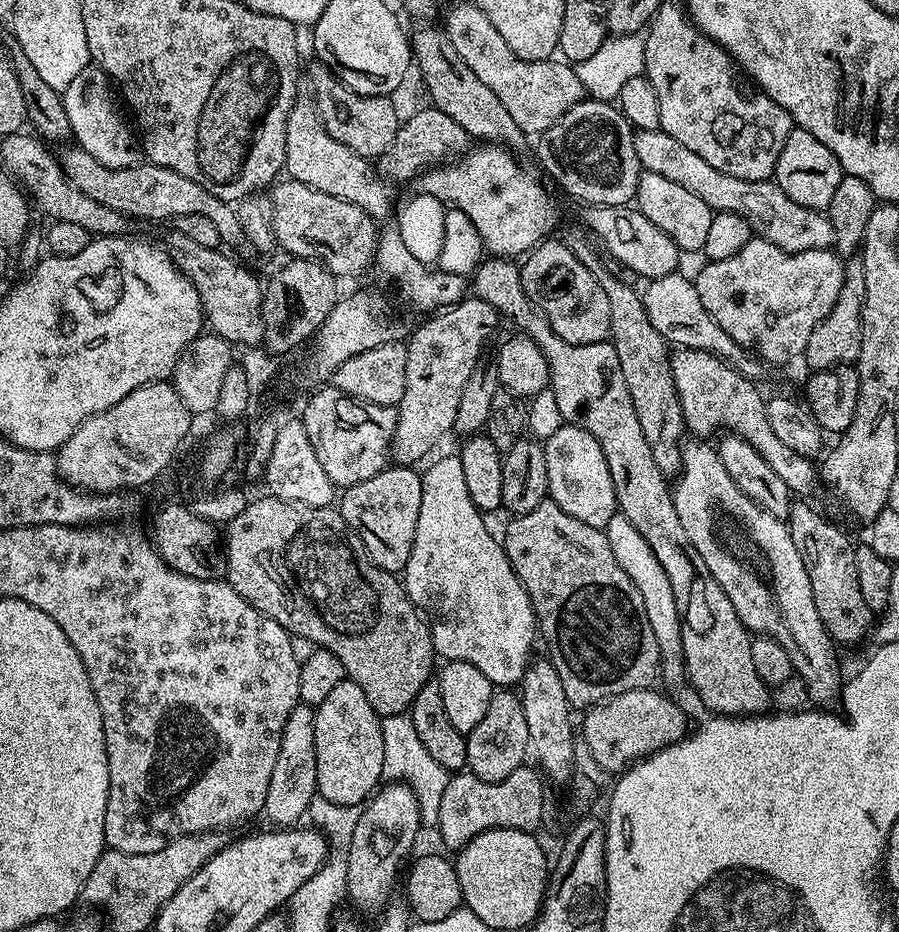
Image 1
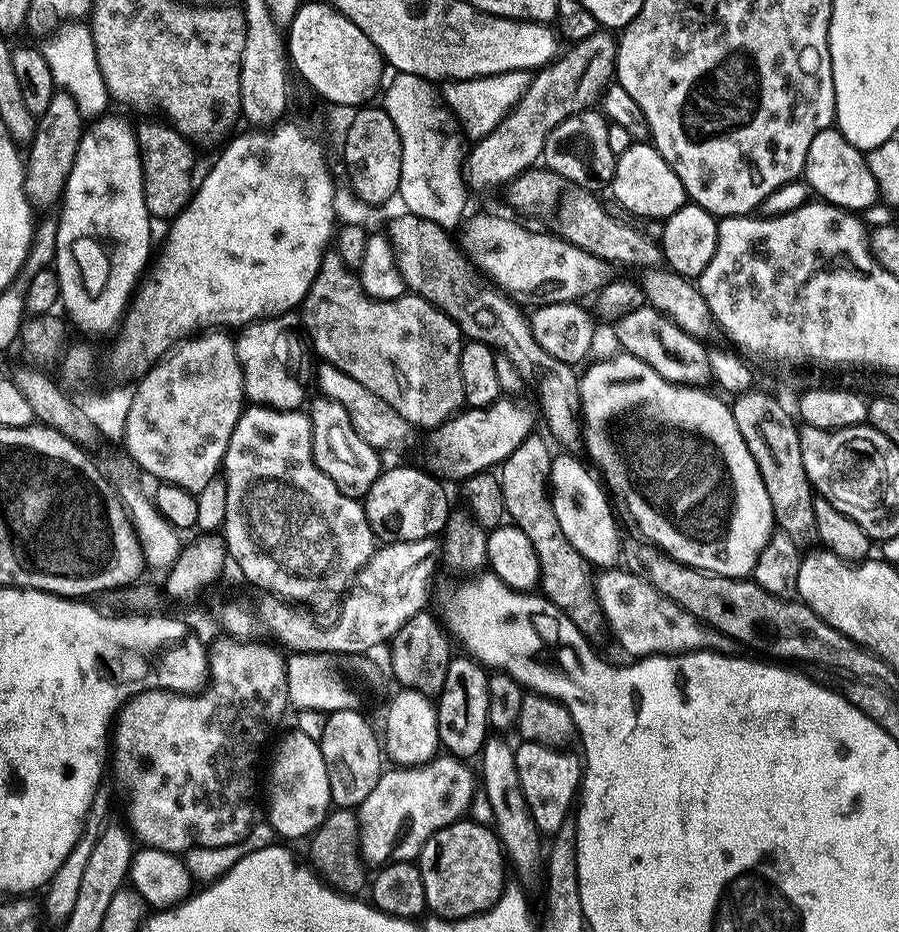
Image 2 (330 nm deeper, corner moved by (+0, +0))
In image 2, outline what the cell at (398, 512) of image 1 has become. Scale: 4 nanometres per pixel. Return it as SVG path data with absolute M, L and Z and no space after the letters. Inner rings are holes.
M385 467L362 498L370 530L377 541L397 544L436 538L443 533L450 511L445 485L433 473L420 468Z

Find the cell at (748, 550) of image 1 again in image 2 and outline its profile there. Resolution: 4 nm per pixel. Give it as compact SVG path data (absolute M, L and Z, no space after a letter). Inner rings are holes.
M627 354L619 355L620 356L614 357L613 360L600 360L597 362L597 364L589 363L587 367L583 369L583 371L585 370L585 372L582 372L582 375L580 376L580 412L582 415L582 442L586 448L588 446L588 454L593 460L591 460L591 463L595 465L598 470L598 467L600 467L601 472L605 476L603 476L603 479L606 481L607 487L609 489L620 488L621 494L624 495L624 504L626 507L628 507L628 512L630 515L632 515L633 522L636 523L638 527L640 527L641 533L639 532L639 535L641 537L647 538L649 541L651 541L651 543L655 544L657 548L661 548L661 550L663 550L667 556L673 556L674 559L678 562L682 562L683 564L685 564L686 566L690 566L691 568L697 568L699 572L713 572L714 574L718 574L719 576L734 578L735 580L742 580L751 577L754 566L758 562L758 554L762 554L762 550L766 550L766 542L770 542L772 533L776 528L776 519L774 518L774 510L770 506L770 494L766 494L766 486L762 486L762 474L758 474L758 466L754 462L754 454L750 454L750 446L746 446L746 438L742 438L741 432L738 431L738 422L734 422L734 414L732 413L731 407L729 407L727 403L723 404L723 402L719 400L719 398L721 399L721 397L717 395L715 391L712 391L713 393L704 392L708 390L705 390L703 387L700 386L681 386L675 384L674 382L670 382L666 378L662 378L658 374L658 370L654 370L650 366L646 366L646 362L642 362L638 358L634 358L633 356Z

